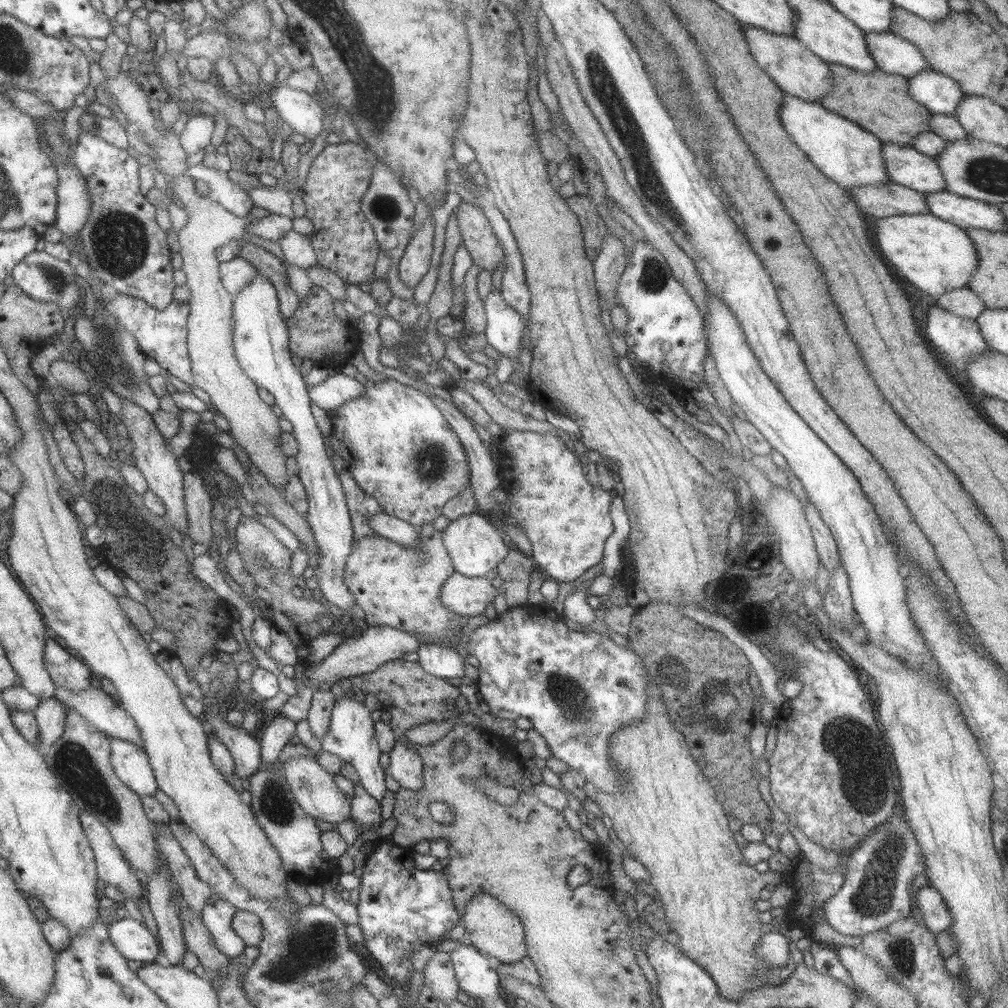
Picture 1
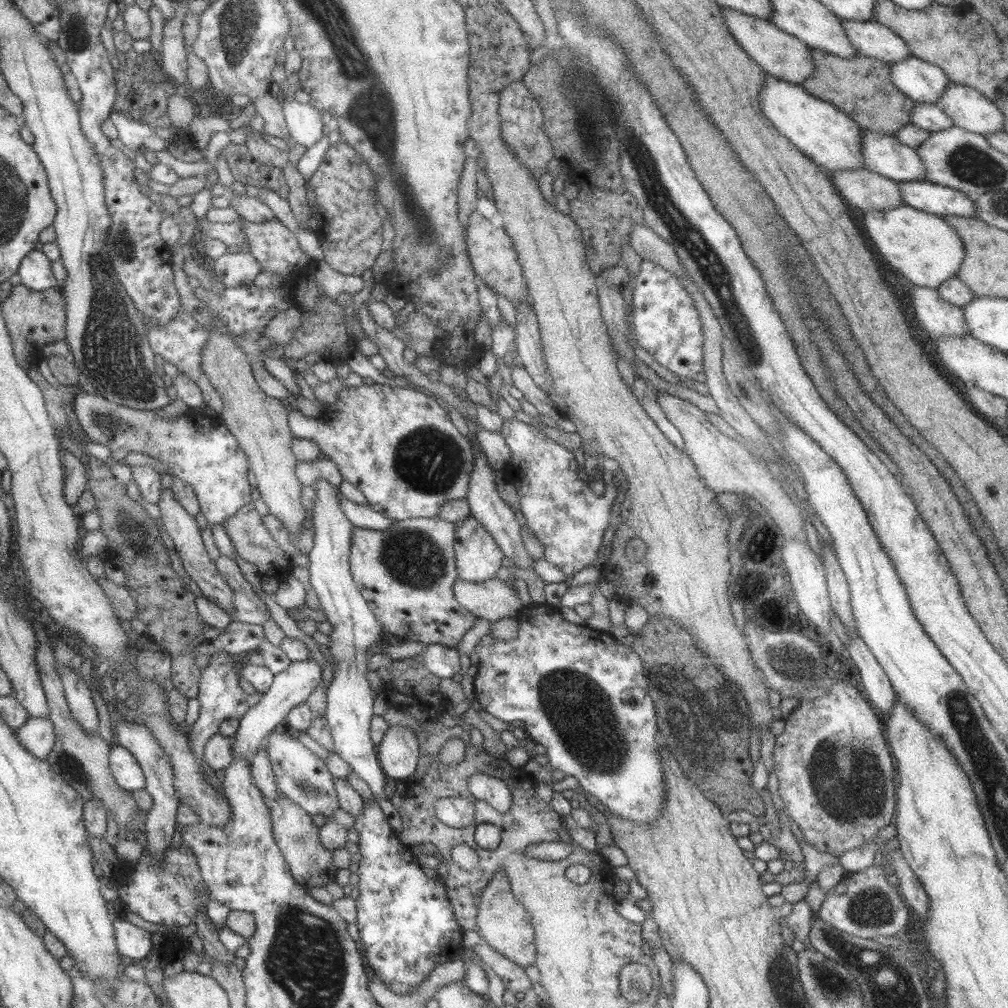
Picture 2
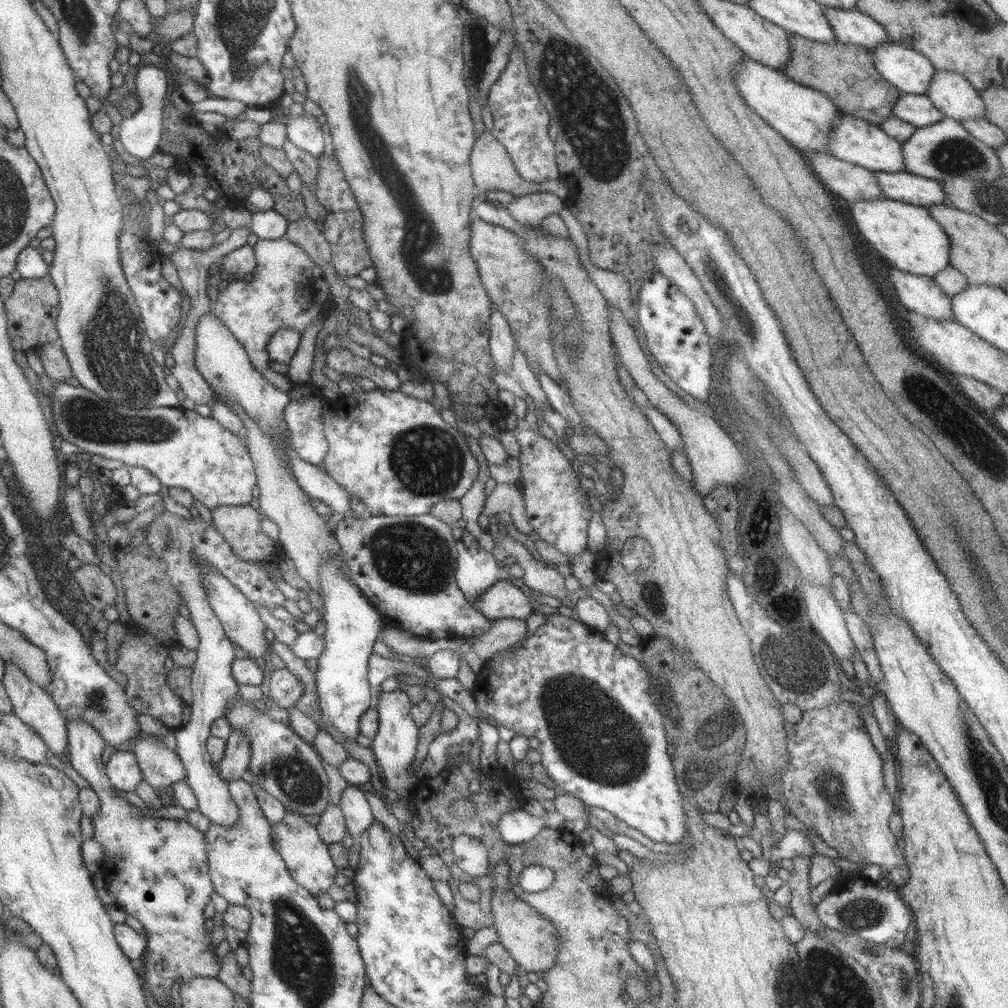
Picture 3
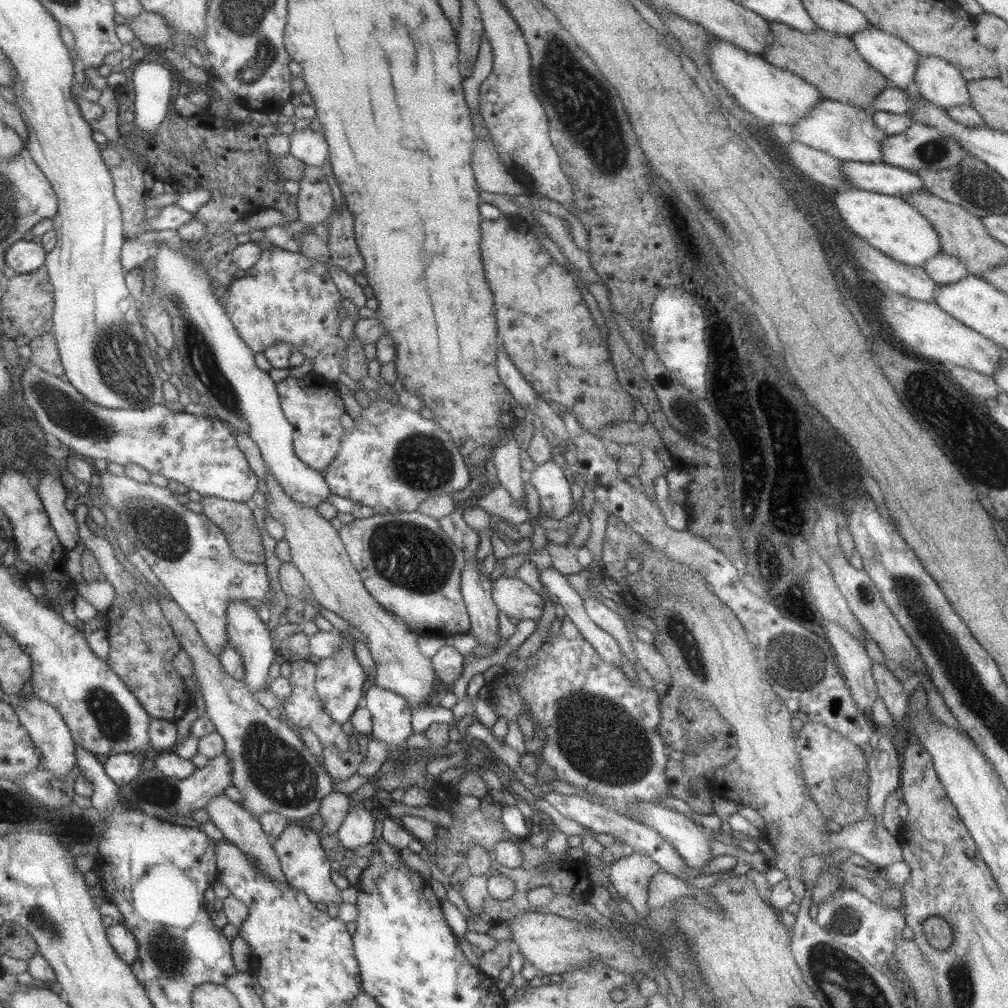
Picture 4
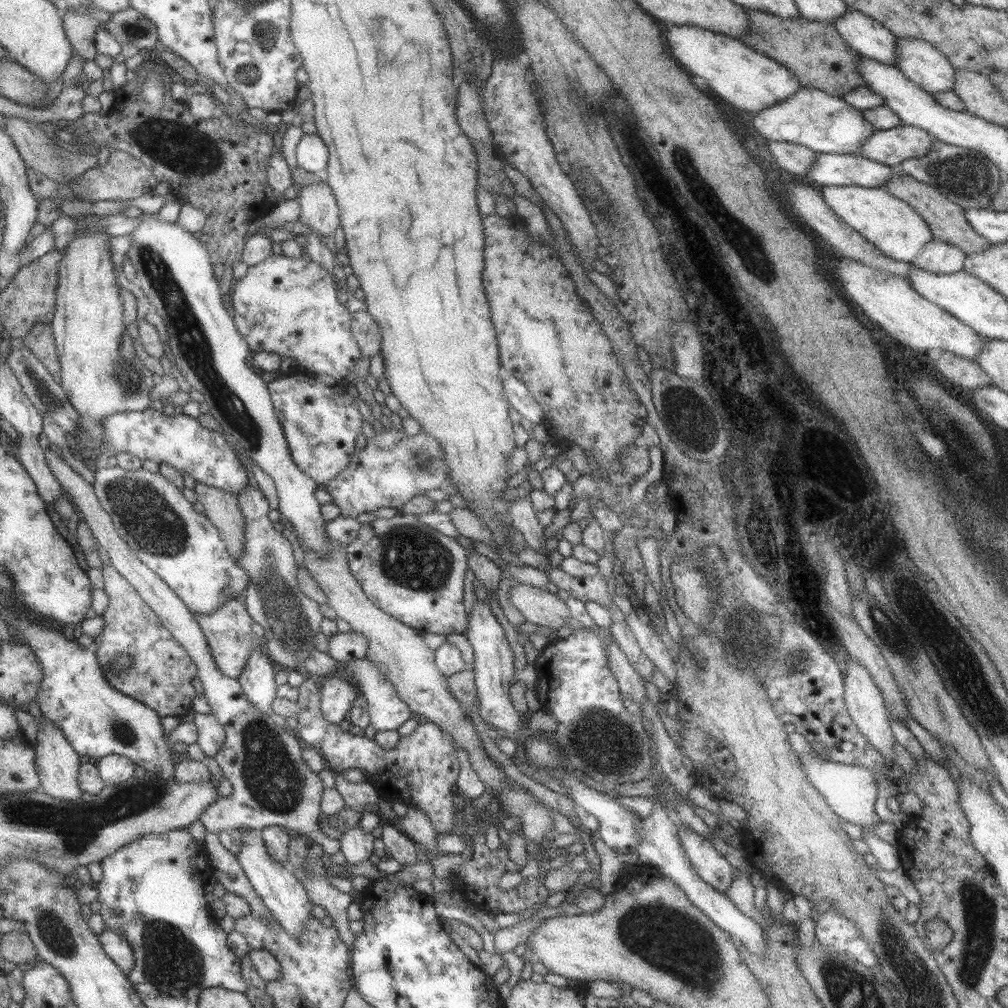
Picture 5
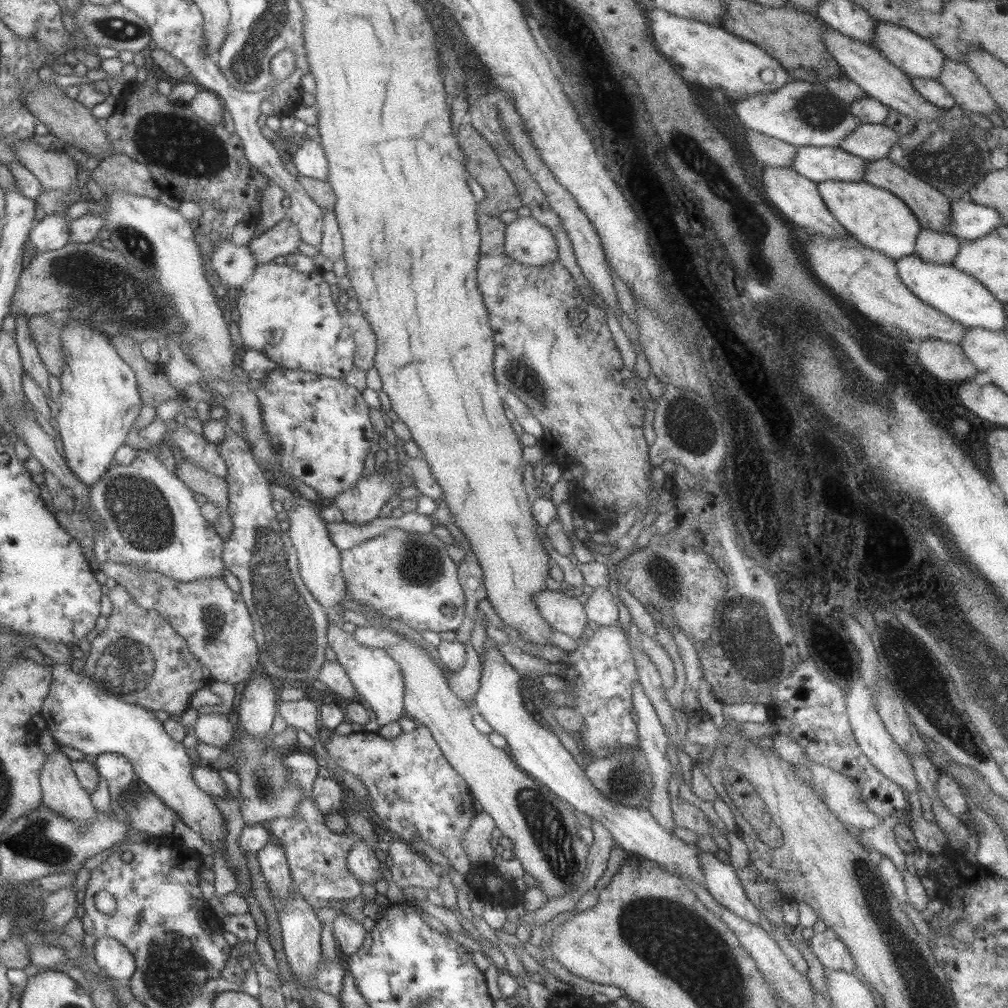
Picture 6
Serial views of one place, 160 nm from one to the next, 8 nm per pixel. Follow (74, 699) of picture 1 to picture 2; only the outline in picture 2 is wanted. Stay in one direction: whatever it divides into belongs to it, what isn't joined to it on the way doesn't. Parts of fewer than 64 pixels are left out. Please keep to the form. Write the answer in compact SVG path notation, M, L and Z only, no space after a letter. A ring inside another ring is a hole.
M121 717L113 726L113 730L115 730L115 739L113 740L117 740L117 745L128 750L138 762L144 776L144 788L153 799L153 806L147 813L142 830L146 834L147 848L154 863L160 863L162 852L169 845L173 828L175 828L177 808L181 805L177 796L175 796L174 772L170 758L164 755L165 751L159 746L157 740L154 739L151 731L145 725L136 724Z

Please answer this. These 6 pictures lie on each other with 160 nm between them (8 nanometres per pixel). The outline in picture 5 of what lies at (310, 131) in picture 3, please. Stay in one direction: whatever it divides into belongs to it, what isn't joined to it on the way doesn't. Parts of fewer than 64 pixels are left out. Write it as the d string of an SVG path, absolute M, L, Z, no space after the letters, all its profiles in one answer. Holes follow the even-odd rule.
M305 133L296 144L296 164L303 170L323 175L327 163L328 150L318 133Z

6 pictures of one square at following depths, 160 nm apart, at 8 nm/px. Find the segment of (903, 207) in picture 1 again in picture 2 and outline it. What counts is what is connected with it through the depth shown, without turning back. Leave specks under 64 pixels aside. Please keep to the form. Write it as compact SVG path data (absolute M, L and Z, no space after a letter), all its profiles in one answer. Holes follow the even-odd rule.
M863 170L830 172L829 178L840 196L861 210L885 210L903 205L897 182Z

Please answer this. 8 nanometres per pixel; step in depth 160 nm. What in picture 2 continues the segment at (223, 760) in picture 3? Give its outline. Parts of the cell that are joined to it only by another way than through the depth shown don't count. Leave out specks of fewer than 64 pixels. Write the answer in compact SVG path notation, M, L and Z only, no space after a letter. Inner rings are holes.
M291 661L286 670L281 670L274 675L267 690L260 694L258 702L249 707L245 714L238 719L238 727L231 739L230 747L233 758L244 758L251 760L255 756L256 750L261 746L263 739L268 734L279 729L284 724L287 713L298 704L305 701L309 693L317 686L321 679L321 667L314 661Z

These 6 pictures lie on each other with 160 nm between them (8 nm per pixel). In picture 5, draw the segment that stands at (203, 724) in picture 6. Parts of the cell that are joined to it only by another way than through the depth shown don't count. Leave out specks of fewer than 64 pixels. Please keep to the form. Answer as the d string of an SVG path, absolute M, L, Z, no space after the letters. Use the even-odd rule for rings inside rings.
M194 713L192 723L196 726L196 743L205 756L213 757L224 743L223 725L211 713Z

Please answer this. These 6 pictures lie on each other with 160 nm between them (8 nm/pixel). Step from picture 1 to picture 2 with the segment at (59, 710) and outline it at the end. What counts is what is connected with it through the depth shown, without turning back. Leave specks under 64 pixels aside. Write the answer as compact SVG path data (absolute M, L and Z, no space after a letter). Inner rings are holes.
M27 717L27 720L21 726L15 727L12 731L19 744L29 754L39 760L46 761L47 755L54 745L53 729L49 718Z

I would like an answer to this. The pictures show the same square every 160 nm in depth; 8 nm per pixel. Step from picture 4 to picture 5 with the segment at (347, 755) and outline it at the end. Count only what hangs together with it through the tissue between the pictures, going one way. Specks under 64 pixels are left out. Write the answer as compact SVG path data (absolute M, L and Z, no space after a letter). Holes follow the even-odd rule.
M333 771L334 787L339 791L345 803L344 809L351 809L362 813L366 804L373 805L379 803L378 792L367 781L349 783L341 777L341 771Z

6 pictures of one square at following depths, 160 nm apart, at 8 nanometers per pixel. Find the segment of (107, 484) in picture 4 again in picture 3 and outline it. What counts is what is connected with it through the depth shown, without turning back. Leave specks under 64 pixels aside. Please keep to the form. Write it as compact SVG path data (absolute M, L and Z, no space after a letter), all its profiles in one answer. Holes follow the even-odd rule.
M163 507L163 510L159 511L159 514L151 519L151 524L145 526L143 533L145 533L145 543L149 545L148 549L151 549L151 552L163 561L167 579L169 579L171 587L177 591L179 599L183 601L182 604L187 607L191 624L194 626L196 635L198 636L198 647L196 648L197 660L188 671L190 676L190 689L192 692L192 701L189 704L191 707L191 715L189 716L190 721L181 725L179 728L174 729L176 745L173 751L183 763L186 772L186 783L187 786L191 788L191 792L195 795L198 812L203 814L205 818L208 818L210 824L216 824L223 828L232 828L232 826L238 821L239 812L231 799L227 783L224 780L221 780L218 777L218 774L213 771L213 766L211 766L212 762L207 754L205 745L207 737L210 735L210 722L216 718L222 717L226 713L226 710L232 705L232 702L239 697L237 693L238 684L231 675L231 662L233 662L235 658L233 654L234 644L227 638L227 635L224 633L215 613L209 608L209 602L207 602L207 596L205 596L203 584L201 584L201 570L199 570L201 569L201 566L199 565L201 565L201 563L209 563L209 565L213 565L213 567L217 569L217 573L219 573L221 577L225 577L235 589L239 590L239 593L245 596L245 599L249 600L251 603L261 605L261 607L269 612L273 611L276 607L283 606L285 604L285 598L261 568L257 568L255 564L249 564L247 561L237 559L233 555L233 552L231 552L229 544L223 540L223 536L213 528L212 524L203 522L203 519L199 516L187 520L175 516L175 514L171 514L171 512Z

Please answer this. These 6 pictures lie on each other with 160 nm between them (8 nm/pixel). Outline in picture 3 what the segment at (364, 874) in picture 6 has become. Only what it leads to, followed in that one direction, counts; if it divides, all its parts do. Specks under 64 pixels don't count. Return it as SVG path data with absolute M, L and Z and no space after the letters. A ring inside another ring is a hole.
M347 784L340 797L339 808L344 816L345 828L356 839L374 821L366 796L356 785Z

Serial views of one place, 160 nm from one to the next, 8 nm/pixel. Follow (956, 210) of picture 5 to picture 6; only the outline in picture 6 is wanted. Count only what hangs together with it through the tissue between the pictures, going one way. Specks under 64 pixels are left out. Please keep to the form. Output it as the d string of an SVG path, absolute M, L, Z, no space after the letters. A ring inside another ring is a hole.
M888 158L866 161L864 165L863 181L880 189L888 190L891 194L899 198L899 200L902 200L915 215L916 220L920 222L922 227L948 233L947 226L951 222L950 201L942 192L939 192L939 190L933 188L927 182L913 177L909 172L902 170Z

